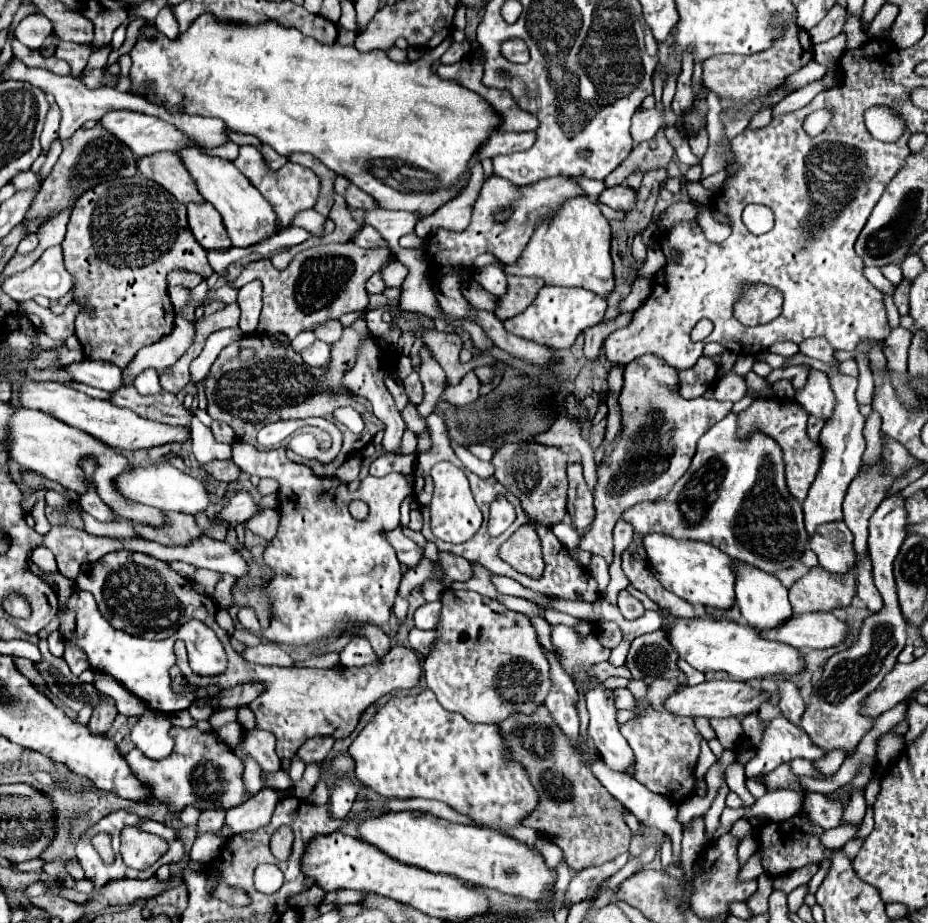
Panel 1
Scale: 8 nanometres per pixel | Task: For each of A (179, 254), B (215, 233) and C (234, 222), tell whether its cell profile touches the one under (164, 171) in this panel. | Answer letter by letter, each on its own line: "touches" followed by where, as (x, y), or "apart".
A: touches (162, 187)
B: touches (194, 202)
C: touches (190, 175)

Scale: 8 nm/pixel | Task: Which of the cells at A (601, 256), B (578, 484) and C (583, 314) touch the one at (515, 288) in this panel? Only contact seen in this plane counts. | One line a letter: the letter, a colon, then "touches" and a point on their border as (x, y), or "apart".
A: touches (528, 276)
B: apart
C: touches (527, 307)

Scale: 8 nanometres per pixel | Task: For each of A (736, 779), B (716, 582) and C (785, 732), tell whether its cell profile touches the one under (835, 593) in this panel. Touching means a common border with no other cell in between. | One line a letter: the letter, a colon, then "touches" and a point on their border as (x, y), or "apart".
A: apart
B: apart
C: apart

